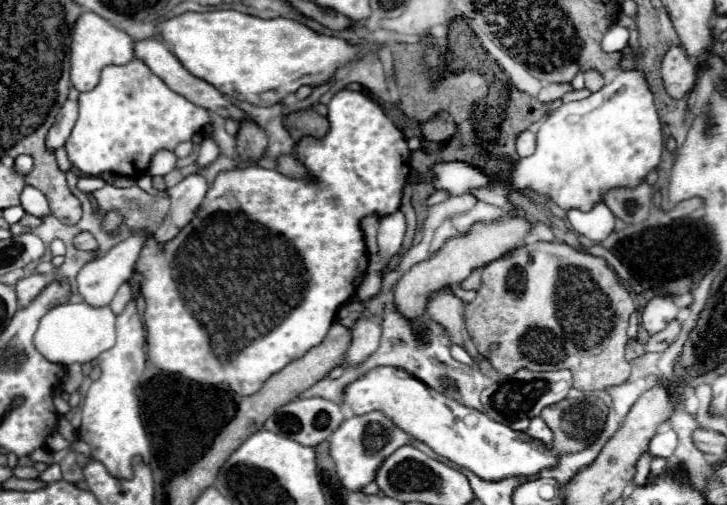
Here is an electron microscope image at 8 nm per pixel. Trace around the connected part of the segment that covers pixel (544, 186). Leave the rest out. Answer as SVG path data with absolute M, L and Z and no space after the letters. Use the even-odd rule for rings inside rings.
M638 68L628 72L620 70L616 78L598 92L578 102L566 102L546 118L538 130L536 152L528 158L520 158L514 166L512 186L518 190L530 188L536 194L550 196L564 210L590 210L596 202L600 202L600 192L616 186L632 186L644 180L646 174L658 166L662 148L660 120L644 74Z

